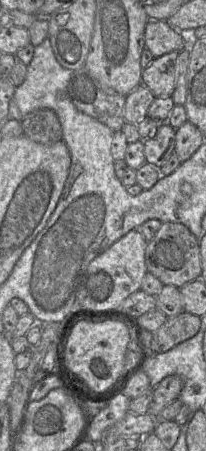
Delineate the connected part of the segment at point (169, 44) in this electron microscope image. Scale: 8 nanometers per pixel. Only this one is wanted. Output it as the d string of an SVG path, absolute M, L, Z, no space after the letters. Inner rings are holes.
M149 20L144 33L145 48L154 58L189 46L189 36L168 24L166 20Z

